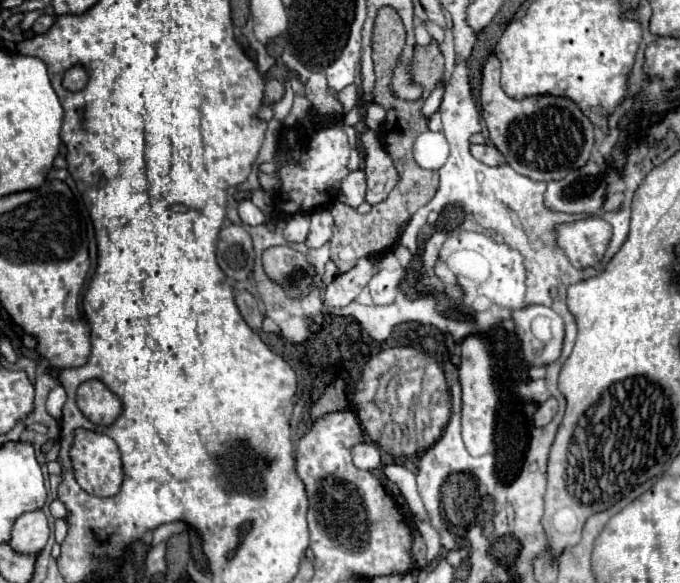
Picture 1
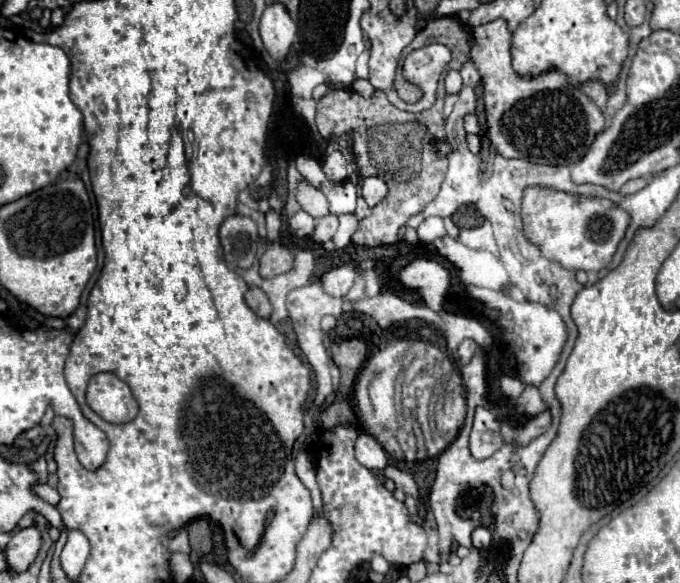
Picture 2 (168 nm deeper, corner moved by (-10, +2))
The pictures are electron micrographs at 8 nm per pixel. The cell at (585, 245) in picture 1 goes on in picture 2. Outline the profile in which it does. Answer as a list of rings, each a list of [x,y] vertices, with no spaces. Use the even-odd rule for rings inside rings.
[[[528,187],[524,191],[524,201],[522,201],[522,221],[524,221],[524,231],[526,237],[542,249],[542,255],[548,257],[550,261],[558,261],[566,269],[584,269],[584,271],[600,271],[604,269],[620,239],[624,237],[624,231],[628,227],[628,213],[616,207],[608,199],[584,199],[584,197],[574,197],[562,191],[550,191],[550,189],[538,189],[538,187]]]

